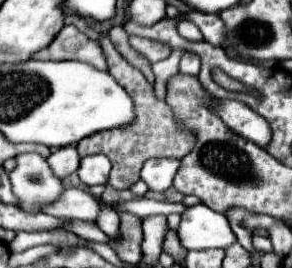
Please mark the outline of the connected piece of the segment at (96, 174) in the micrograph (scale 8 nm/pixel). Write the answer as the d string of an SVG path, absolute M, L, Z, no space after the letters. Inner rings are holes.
M89 155L81 159L77 175L85 185L105 185L109 179L109 171L111 163L105 155Z

